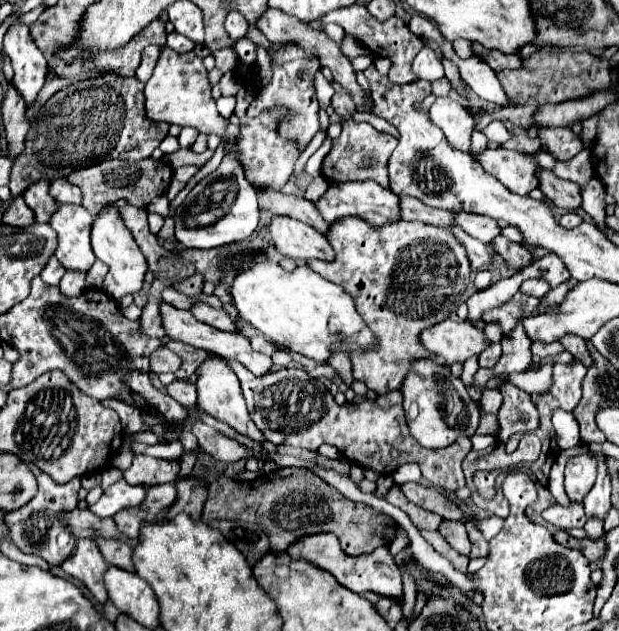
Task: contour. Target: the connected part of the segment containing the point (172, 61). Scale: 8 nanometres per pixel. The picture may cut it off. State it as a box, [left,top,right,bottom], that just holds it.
[145,47,237,155]

